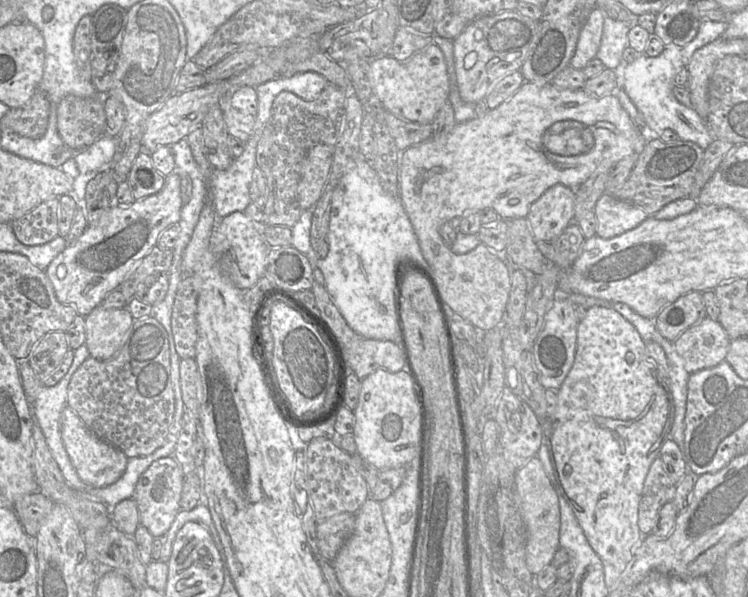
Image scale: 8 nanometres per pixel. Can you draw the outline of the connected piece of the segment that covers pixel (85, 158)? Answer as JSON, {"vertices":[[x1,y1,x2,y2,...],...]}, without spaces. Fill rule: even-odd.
{"vertices":[[103,135,92,146,82,151,77,151,73,159,80,174,98,173,96,171,103,165,113,164,117,150,118,138]]}

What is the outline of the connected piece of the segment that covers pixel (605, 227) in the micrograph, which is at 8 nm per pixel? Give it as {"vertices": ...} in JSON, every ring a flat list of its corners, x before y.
{"vertices":[[604,193,594,208,596,235,603,239,619,236,636,228,649,216,638,206]]}

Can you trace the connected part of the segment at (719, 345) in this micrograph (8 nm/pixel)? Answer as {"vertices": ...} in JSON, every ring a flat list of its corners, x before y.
{"vertices":[[707,316,681,333,674,345,684,359,686,371,693,374,725,361,730,342,719,321]]}

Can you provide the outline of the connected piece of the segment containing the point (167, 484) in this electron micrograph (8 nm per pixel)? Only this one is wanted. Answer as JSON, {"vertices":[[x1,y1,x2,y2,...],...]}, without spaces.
{"vertices":[[173,456,153,462,140,476,133,499,137,503,140,525,145,527,154,539,162,538,170,529,180,511,180,497,185,477]]}

